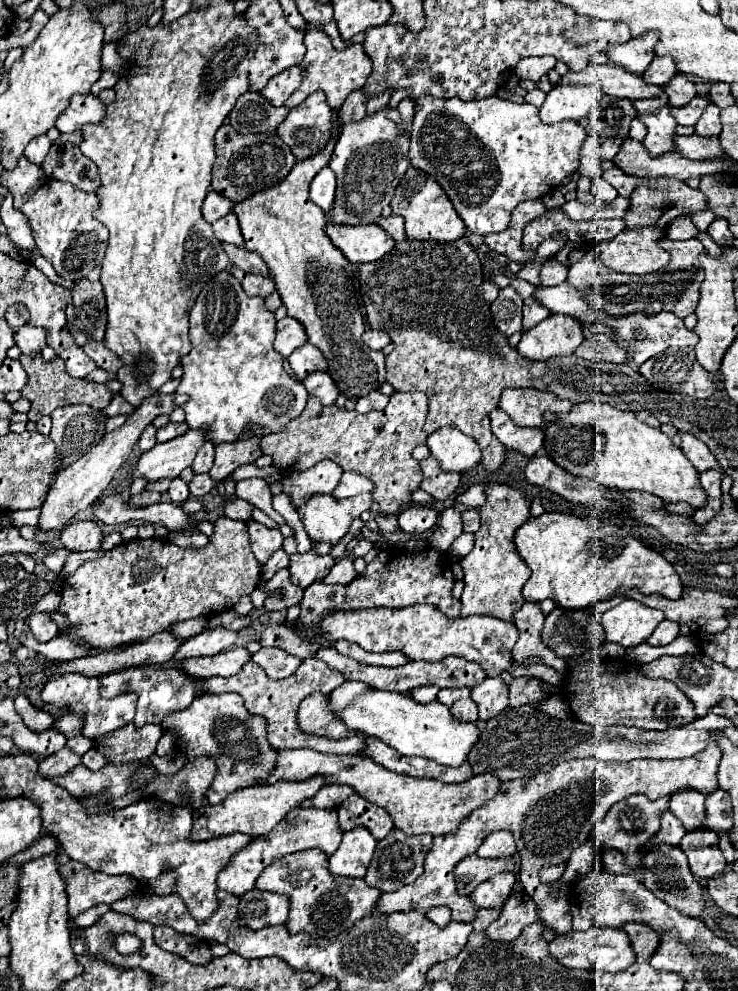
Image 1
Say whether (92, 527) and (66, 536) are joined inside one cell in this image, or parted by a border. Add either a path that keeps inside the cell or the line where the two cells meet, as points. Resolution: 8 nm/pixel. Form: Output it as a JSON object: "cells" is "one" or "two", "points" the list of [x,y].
{"cells":"one","points":[[79,531]]}

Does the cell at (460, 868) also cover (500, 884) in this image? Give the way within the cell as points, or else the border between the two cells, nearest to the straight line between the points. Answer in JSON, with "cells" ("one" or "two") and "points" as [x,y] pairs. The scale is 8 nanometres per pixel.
{"cells":"two","points":[[470,896],[481,883],[492,879],[495,875],[514,872]]}

